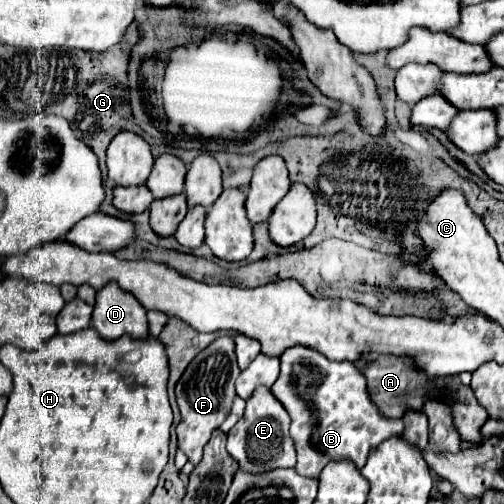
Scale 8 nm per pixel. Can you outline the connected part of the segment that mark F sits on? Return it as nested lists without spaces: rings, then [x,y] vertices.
[[[221,336],[215,342],[211,342],[193,362],[189,364],[187,372],[181,376],[181,380],[175,386],[177,406],[181,412],[181,422],[175,428],[177,432],[177,446],[187,454],[187,458],[193,464],[201,462],[203,446],[211,438],[213,430],[217,430],[223,420],[227,418],[231,410],[231,402],[235,398],[235,380],[239,376],[239,366],[233,354],[233,338]]]

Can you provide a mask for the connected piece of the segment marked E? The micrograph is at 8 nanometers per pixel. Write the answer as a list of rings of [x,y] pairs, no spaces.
[[[257,386],[257,390],[247,400],[247,410],[243,418],[229,430],[227,434],[227,452],[233,460],[239,462],[239,468],[249,474],[265,474],[277,468],[291,468],[295,466],[295,446],[289,434],[289,414],[273,398],[271,390],[265,386]]]

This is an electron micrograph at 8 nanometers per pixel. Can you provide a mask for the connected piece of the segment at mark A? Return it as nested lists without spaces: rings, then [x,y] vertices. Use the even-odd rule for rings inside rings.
[[[377,356],[369,358],[361,372],[365,374],[367,392],[371,400],[379,406],[379,412],[389,414],[389,418],[401,418],[407,410],[417,410],[427,400],[425,382],[429,382],[429,378],[425,374],[419,374],[409,362],[401,362],[399,358],[389,358],[389,356]]]

